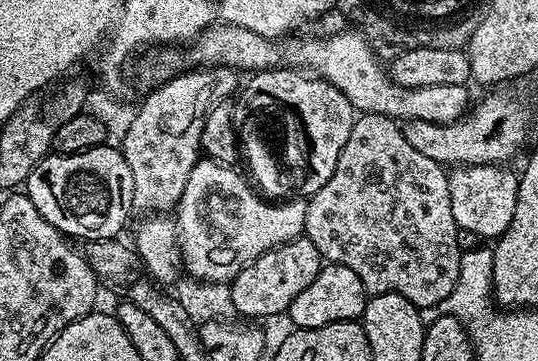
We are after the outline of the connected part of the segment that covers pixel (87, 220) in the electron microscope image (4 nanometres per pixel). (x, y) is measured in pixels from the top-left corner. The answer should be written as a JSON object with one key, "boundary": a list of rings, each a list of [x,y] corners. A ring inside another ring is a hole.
{"boundary":[[[108,146],[73,155],[49,153],[30,173],[26,184],[28,199],[34,201],[34,209],[65,237],[79,241],[117,238],[128,215],[133,214],[134,176],[130,173],[130,165],[126,165],[123,150],[116,148],[115,151]]]}

